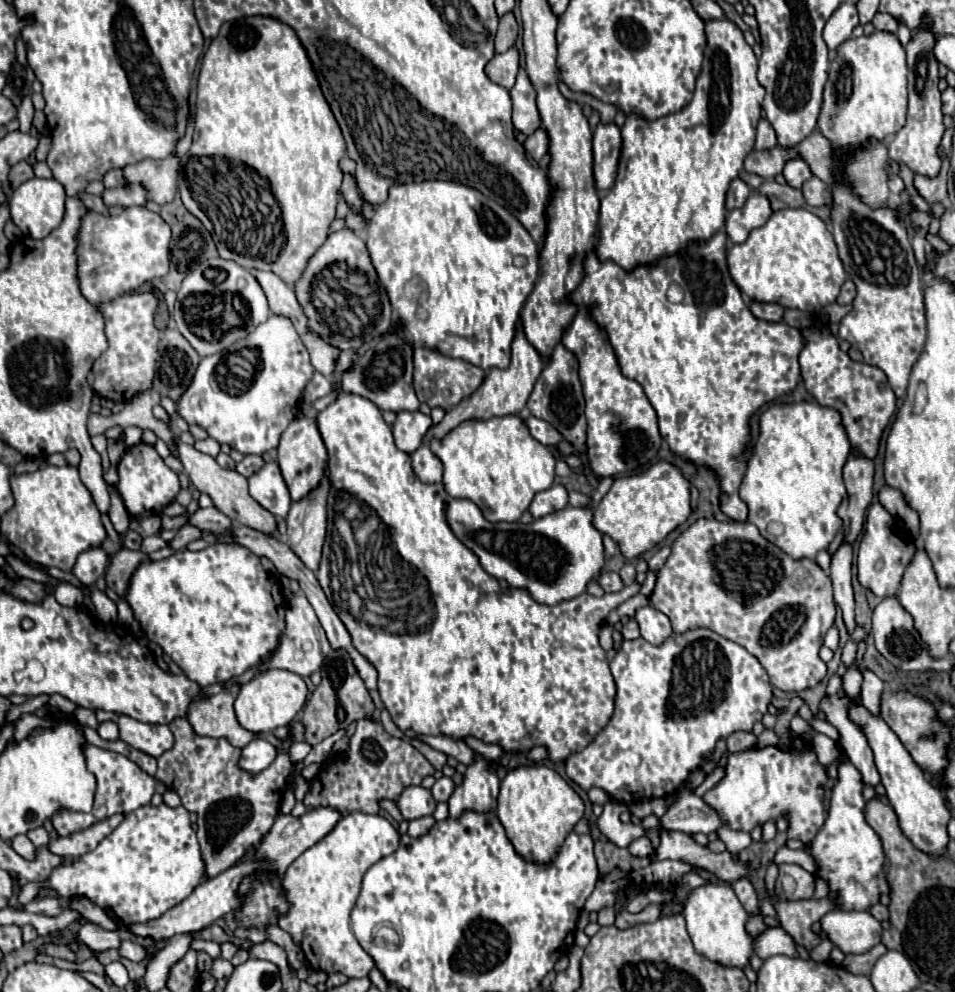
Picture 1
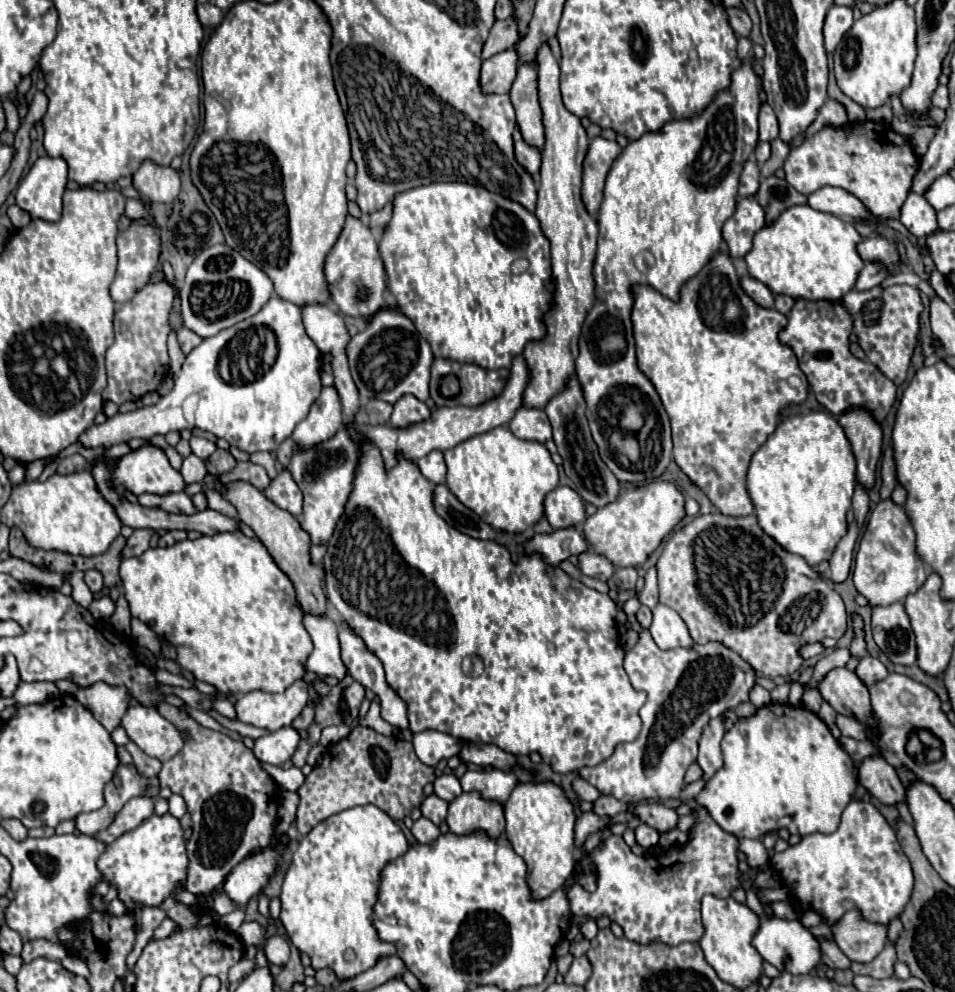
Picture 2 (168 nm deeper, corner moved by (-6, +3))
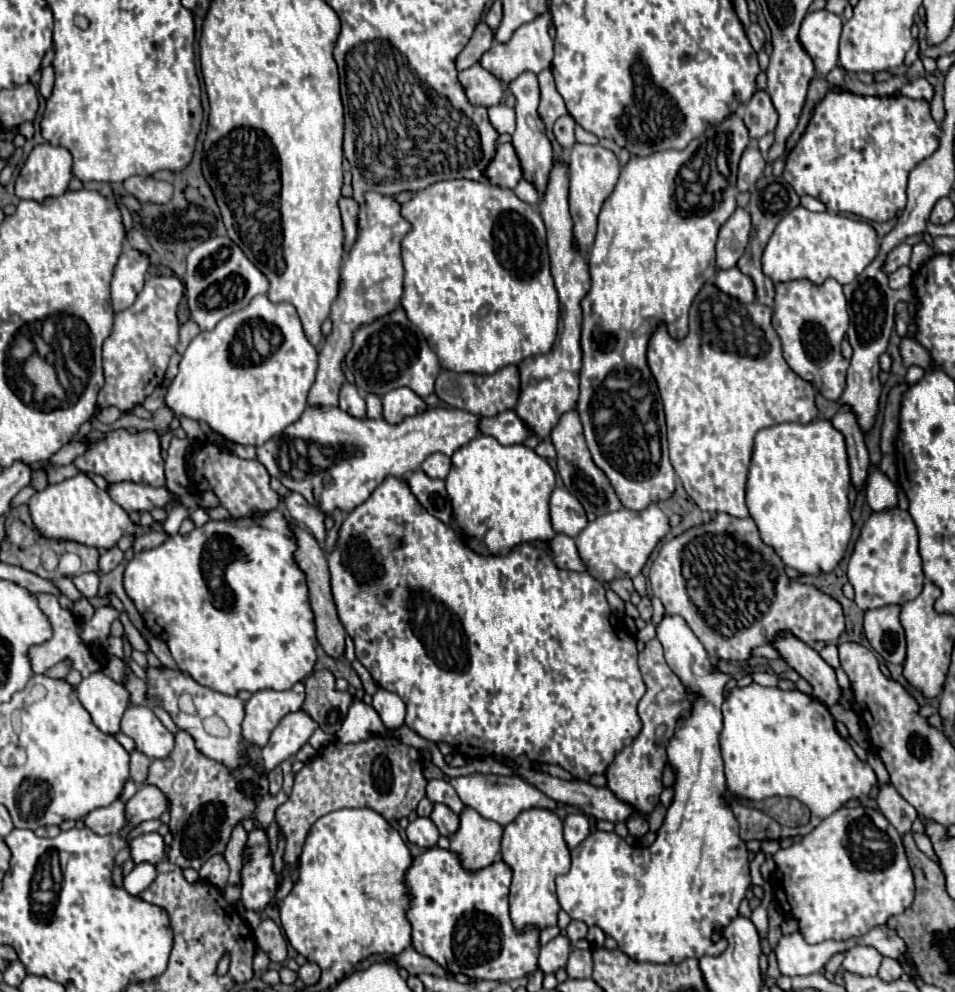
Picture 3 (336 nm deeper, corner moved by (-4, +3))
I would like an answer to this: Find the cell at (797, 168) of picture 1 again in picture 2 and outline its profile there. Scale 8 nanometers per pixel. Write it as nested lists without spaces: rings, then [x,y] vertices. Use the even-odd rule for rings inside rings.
[[[866,119],[844,127],[822,127],[814,137],[804,139],[800,147],[792,149],[784,163],[784,171],[786,181],[804,195],[826,185],[840,187],[858,197],[876,219],[890,221],[900,217],[918,161],[914,147],[904,135],[892,133],[892,127],[884,121]]]

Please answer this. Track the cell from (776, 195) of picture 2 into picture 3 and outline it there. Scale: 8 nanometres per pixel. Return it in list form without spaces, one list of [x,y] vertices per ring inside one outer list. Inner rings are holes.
[[[762,175],[756,181],[754,189],[750,189],[750,193],[752,193],[752,197],[750,197],[750,203],[748,203],[748,211],[752,213],[752,233],[750,233],[750,243],[746,247],[746,253],[738,261],[738,269],[754,279],[756,293],[758,293],[758,303],[774,307],[774,295],[776,295],[774,283],[762,273],[762,269],[760,269],[760,257],[762,257],[762,249],[766,247],[766,241],[774,233],[774,227],[778,225],[778,221],[786,213],[790,213],[794,207],[800,205],[800,197],[796,195],[796,191],[782,177],[772,177],[772,175]]]

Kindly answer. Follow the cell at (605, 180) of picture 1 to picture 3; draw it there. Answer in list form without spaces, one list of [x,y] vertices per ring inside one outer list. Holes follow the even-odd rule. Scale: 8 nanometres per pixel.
[[[574,143],[570,151],[570,215],[574,219],[574,235],[576,245],[582,251],[588,251],[588,247],[594,243],[596,235],[596,219],[602,209],[602,203],[612,193],[618,175],[620,175],[620,161],[618,157],[600,145],[582,145]]]

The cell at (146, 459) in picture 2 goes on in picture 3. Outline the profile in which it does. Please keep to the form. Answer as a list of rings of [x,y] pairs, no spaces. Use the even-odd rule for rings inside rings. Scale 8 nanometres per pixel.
[[[126,429],[110,431],[110,433],[100,433],[92,431],[88,437],[102,437],[94,449],[88,449],[74,465],[82,473],[96,473],[104,477],[108,483],[122,483],[122,481],[134,481],[134,483],[144,483],[152,487],[164,487],[166,485],[166,475],[164,475],[164,459],[160,455],[160,439],[158,433],[154,431],[140,431],[136,435],[130,435]]]

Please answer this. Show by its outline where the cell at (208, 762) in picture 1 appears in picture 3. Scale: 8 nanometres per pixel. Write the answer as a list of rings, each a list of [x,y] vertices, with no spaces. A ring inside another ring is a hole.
[[[182,729],[176,733],[176,747],[172,753],[166,759],[152,761],[146,783],[156,783],[172,803],[170,831],[174,841],[170,845],[168,859],[182,869],[192,867],[200,871],[210,857],[224,855],[232,829],[246,819],[254,819],[258,805],[256,799],[246,799],[240,791],[236,771],[200,753],[194,745],[194,739]]]

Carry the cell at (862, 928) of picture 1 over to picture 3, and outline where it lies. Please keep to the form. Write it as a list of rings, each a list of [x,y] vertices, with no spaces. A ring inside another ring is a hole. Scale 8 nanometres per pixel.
[[[856,945],[844,951],[842,969],[858,975],[876,975],[880,961],[882,961],[882,955],[874,947]]]

